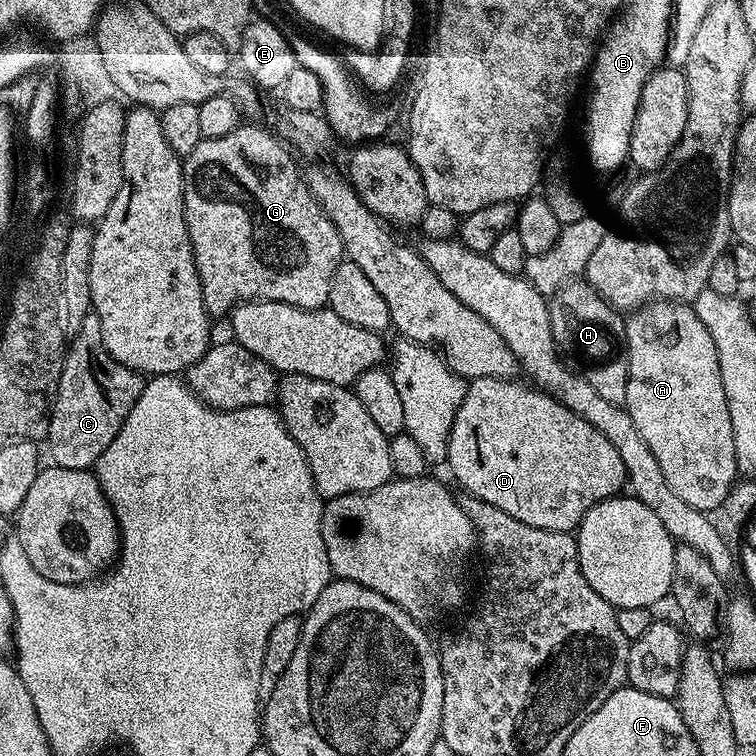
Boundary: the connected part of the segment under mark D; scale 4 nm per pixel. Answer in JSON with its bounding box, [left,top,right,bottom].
[446,378,628,532]

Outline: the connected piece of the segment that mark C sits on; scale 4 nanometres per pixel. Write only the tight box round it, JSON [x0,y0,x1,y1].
[46,314,145,470]

